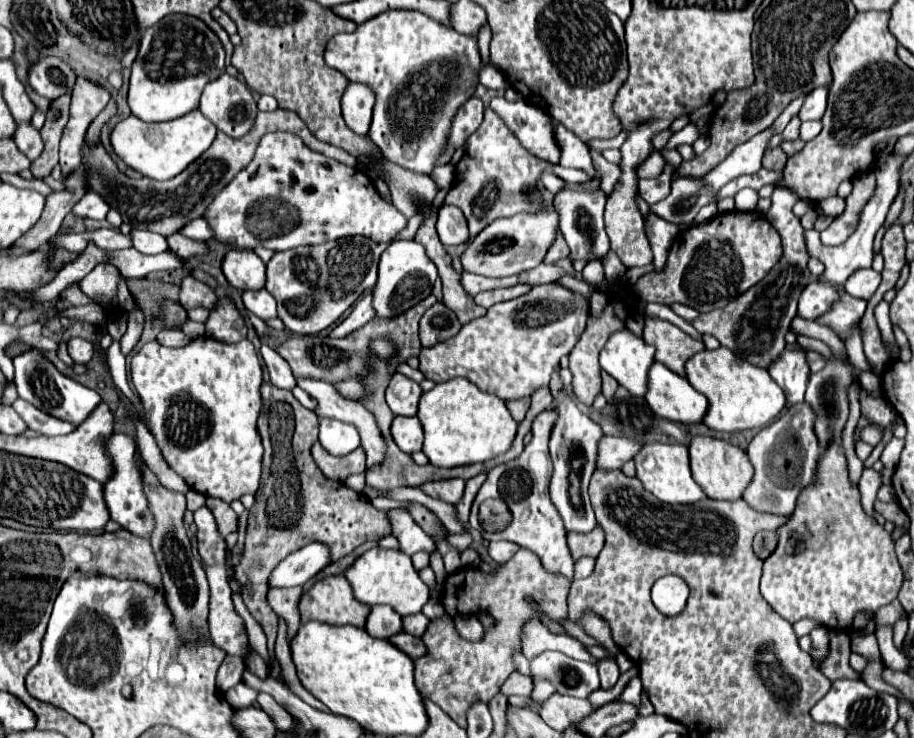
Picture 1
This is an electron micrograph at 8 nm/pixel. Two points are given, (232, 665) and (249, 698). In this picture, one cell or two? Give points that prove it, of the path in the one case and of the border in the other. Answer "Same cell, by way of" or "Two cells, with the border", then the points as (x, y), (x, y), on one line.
Two cells, with the border (224, 695), (231, 687), (234, 687), (235, 685), (238, 685), (239, 683), (243, 682)

